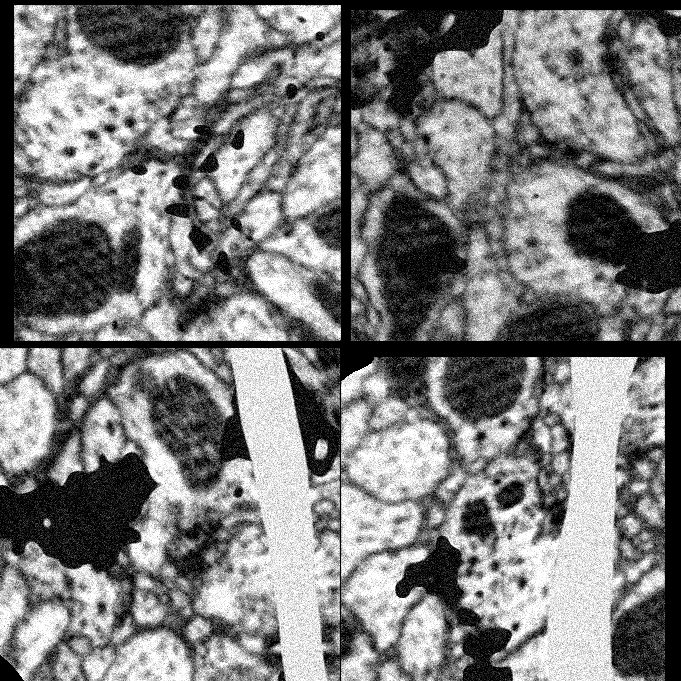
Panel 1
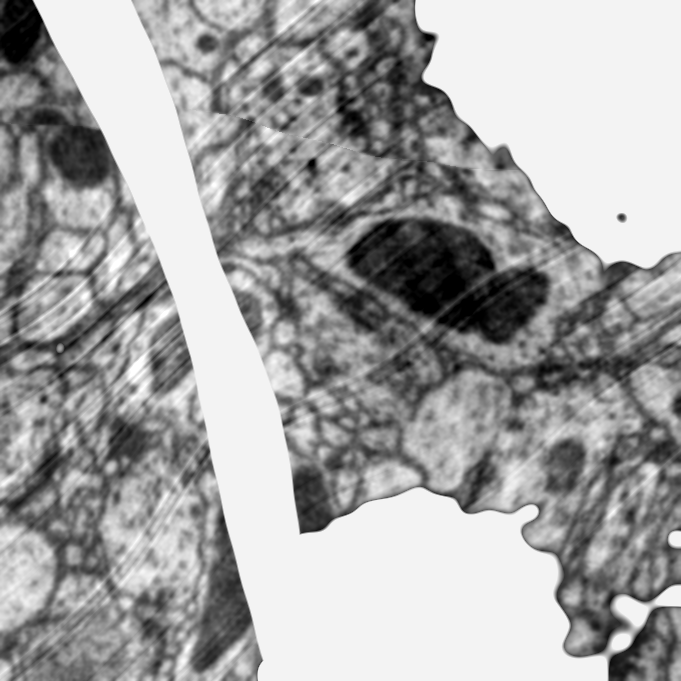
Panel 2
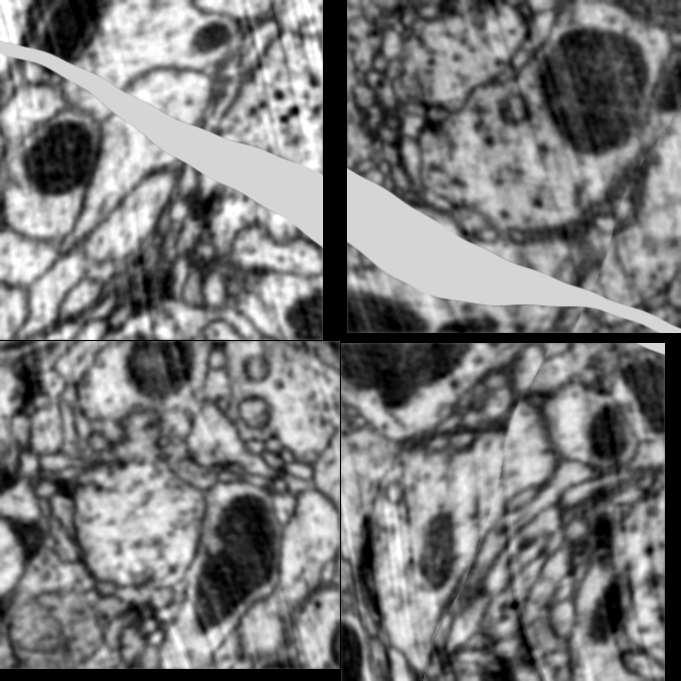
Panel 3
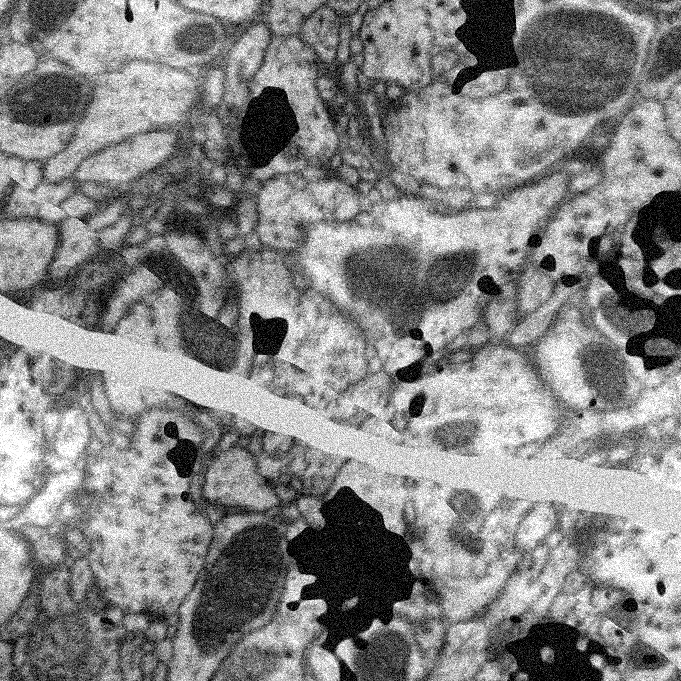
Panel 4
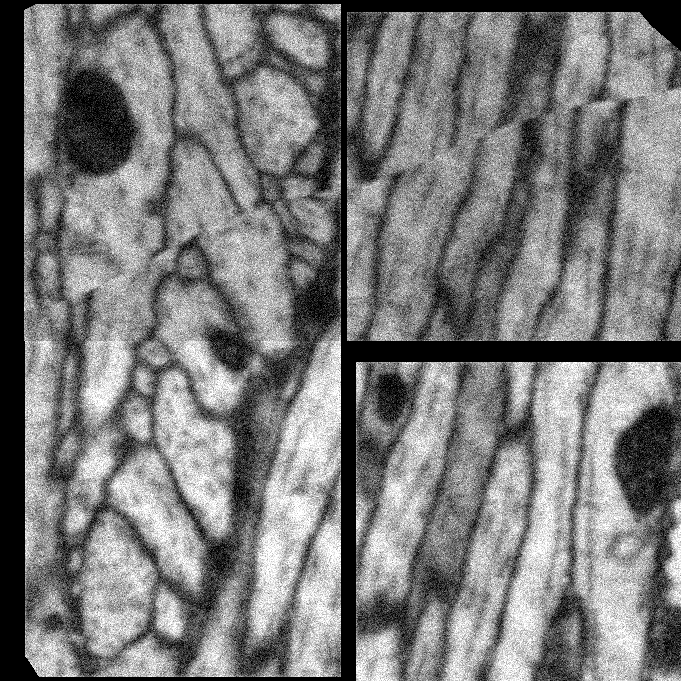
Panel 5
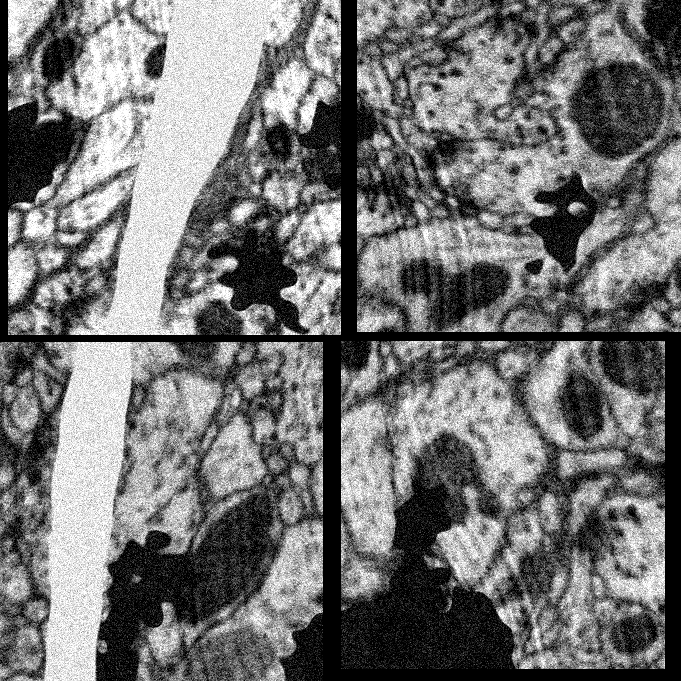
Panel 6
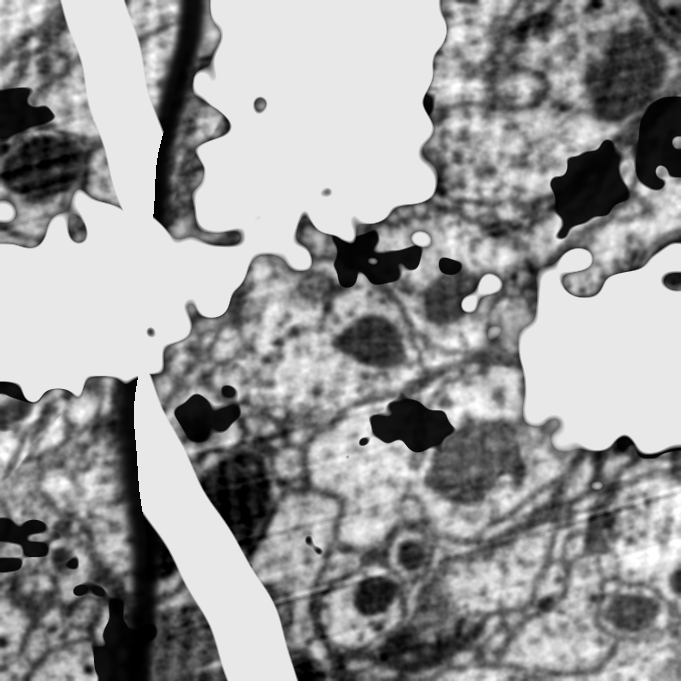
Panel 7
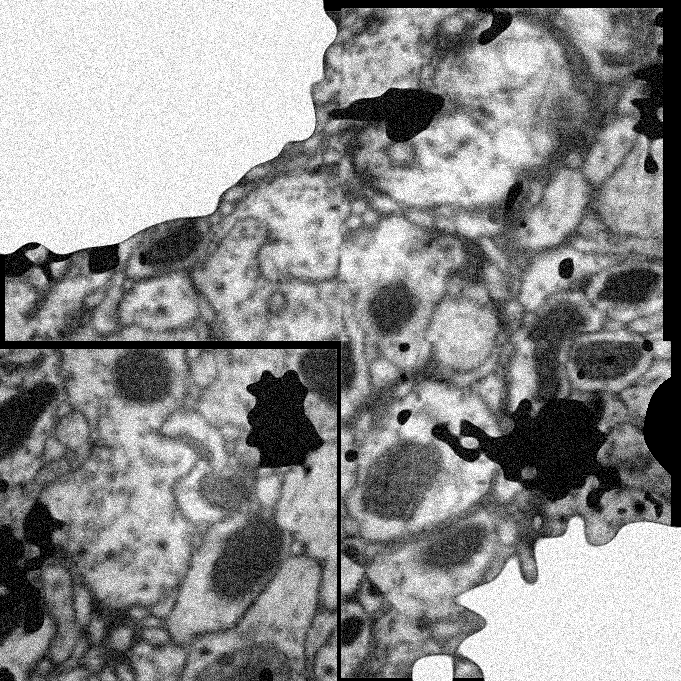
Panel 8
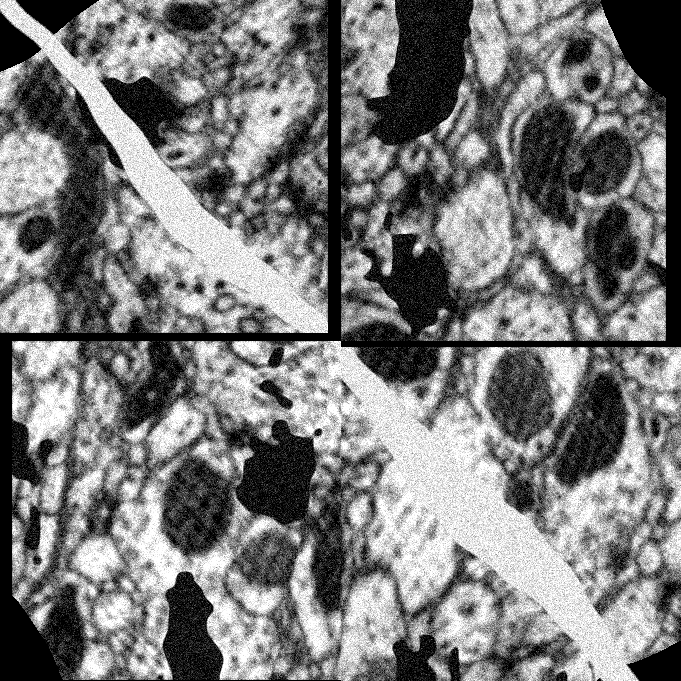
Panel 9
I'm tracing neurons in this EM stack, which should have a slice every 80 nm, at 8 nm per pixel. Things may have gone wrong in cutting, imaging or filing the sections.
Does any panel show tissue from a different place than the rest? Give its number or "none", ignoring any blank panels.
5

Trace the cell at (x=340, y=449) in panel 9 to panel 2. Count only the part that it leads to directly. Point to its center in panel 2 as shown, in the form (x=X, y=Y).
(x=353, y=352)

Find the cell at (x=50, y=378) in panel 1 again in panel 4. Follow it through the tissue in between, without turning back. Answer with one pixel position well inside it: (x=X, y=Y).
(x=80, y=243)

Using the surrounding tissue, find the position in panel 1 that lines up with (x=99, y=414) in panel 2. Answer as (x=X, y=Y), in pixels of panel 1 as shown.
(x=143, y=519)

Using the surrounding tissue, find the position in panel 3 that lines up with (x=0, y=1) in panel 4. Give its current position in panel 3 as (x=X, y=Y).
(x=13, y=31)

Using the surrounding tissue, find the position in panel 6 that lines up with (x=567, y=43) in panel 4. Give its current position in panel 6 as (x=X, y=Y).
(x=609, y=91)

